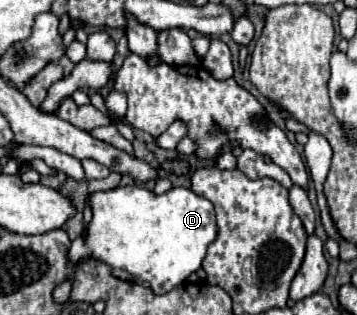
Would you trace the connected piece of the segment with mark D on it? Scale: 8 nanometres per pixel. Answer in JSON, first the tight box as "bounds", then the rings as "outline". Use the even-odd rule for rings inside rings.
{"bounds":[68,185,218,295],"outline":[[[126,185],[90,195],[90,205],[94,217],[88,225],[88,237],[72,241],[68,259],[78,261],[90,255],[108,263],[118,279],[146,281],[158,295],[168,293],[196,273],[202,267],[208,245],[218,235],[214,205],[184,187],[156,195],[140,185]]]}

